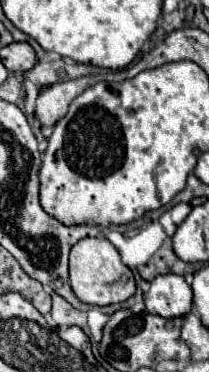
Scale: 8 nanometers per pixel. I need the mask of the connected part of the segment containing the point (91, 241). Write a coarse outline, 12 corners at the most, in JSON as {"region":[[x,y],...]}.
{"region":[[99,235],[73,245],[69,277],[89,305],[123,303],[133,271]]}

